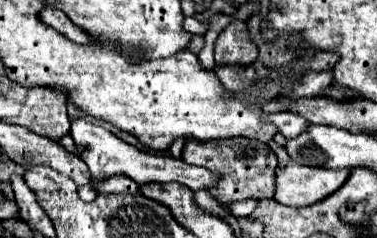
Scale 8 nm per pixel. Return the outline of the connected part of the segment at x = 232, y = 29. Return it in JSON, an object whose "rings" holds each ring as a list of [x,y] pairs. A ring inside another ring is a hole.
{"rings":[[[231,19],[215,41],[215,61],[249,65],[253,59],[257,59],[257,47],[249,37],[247,25],[239,19]]]}

